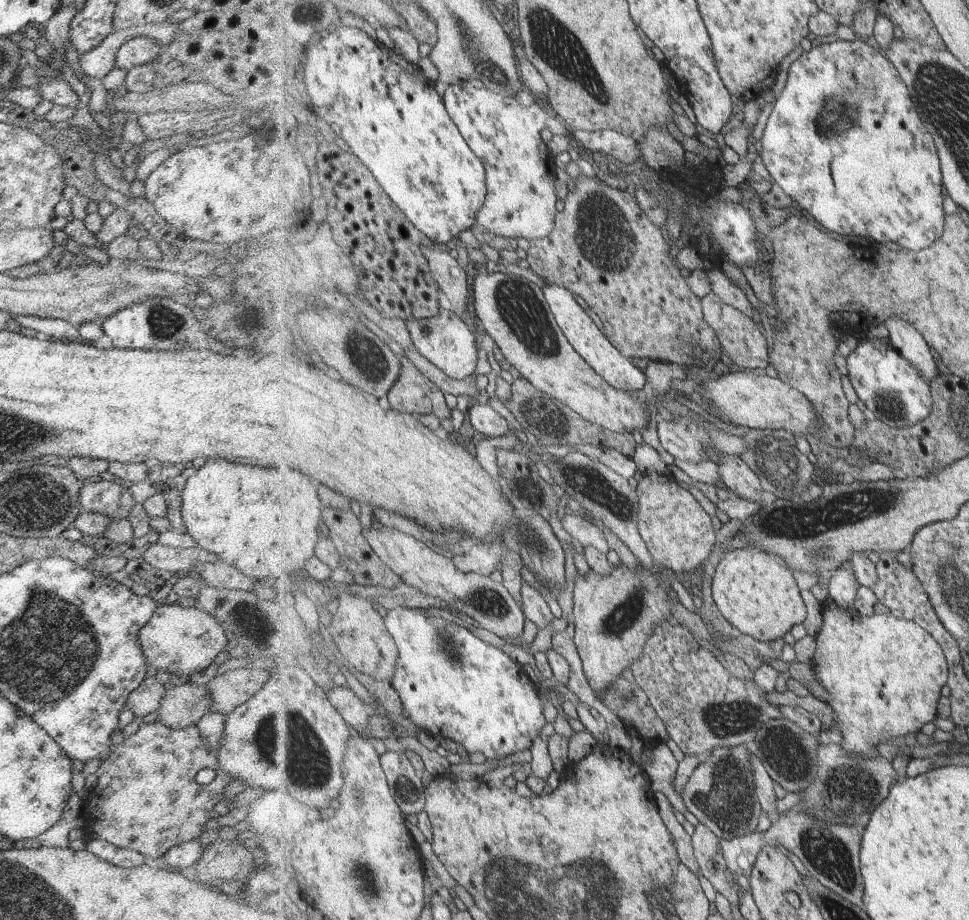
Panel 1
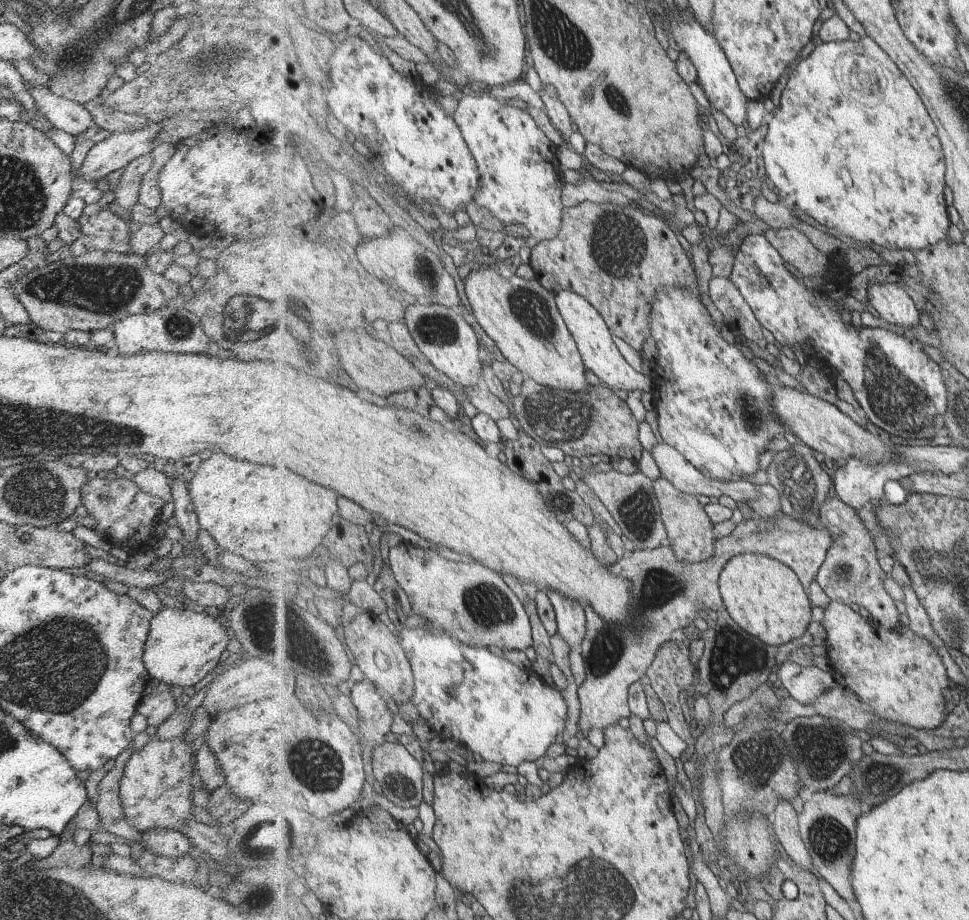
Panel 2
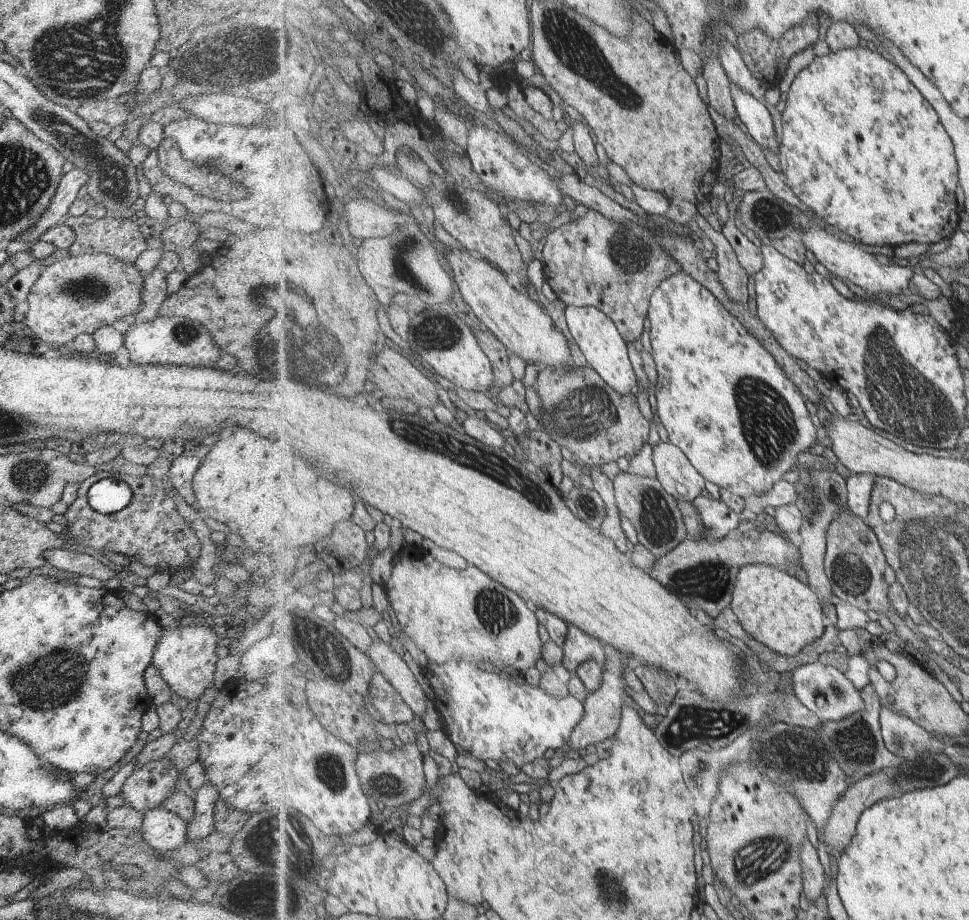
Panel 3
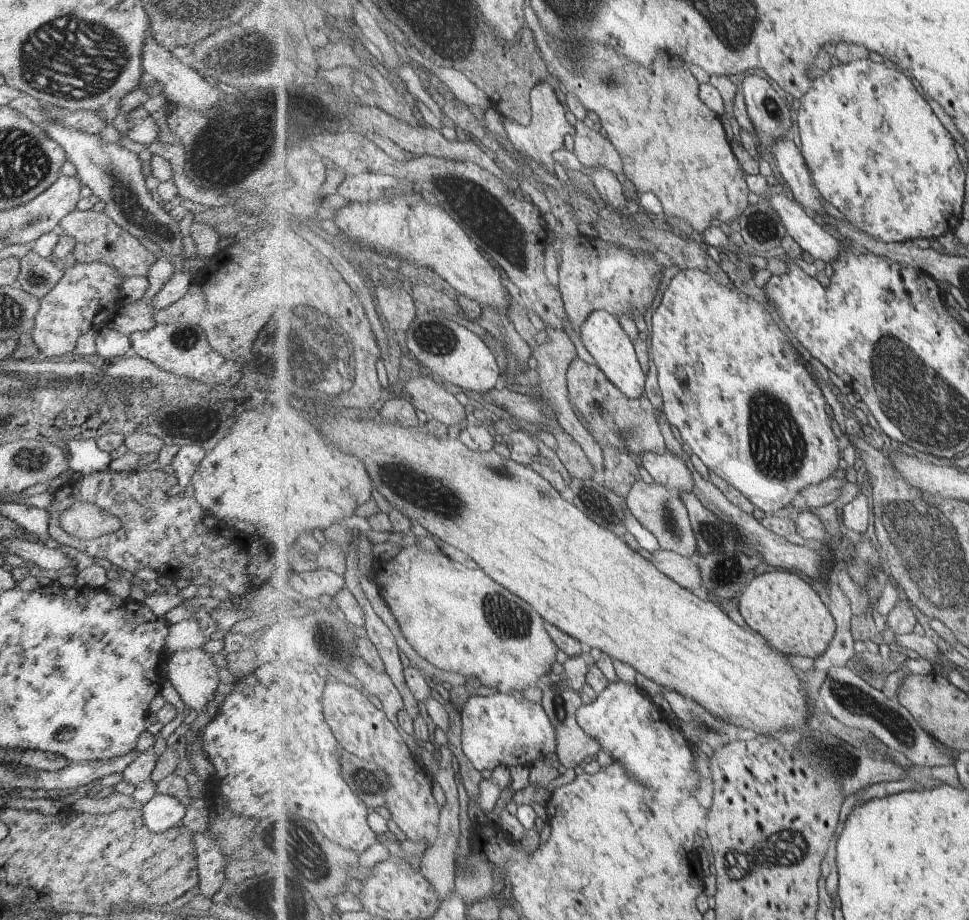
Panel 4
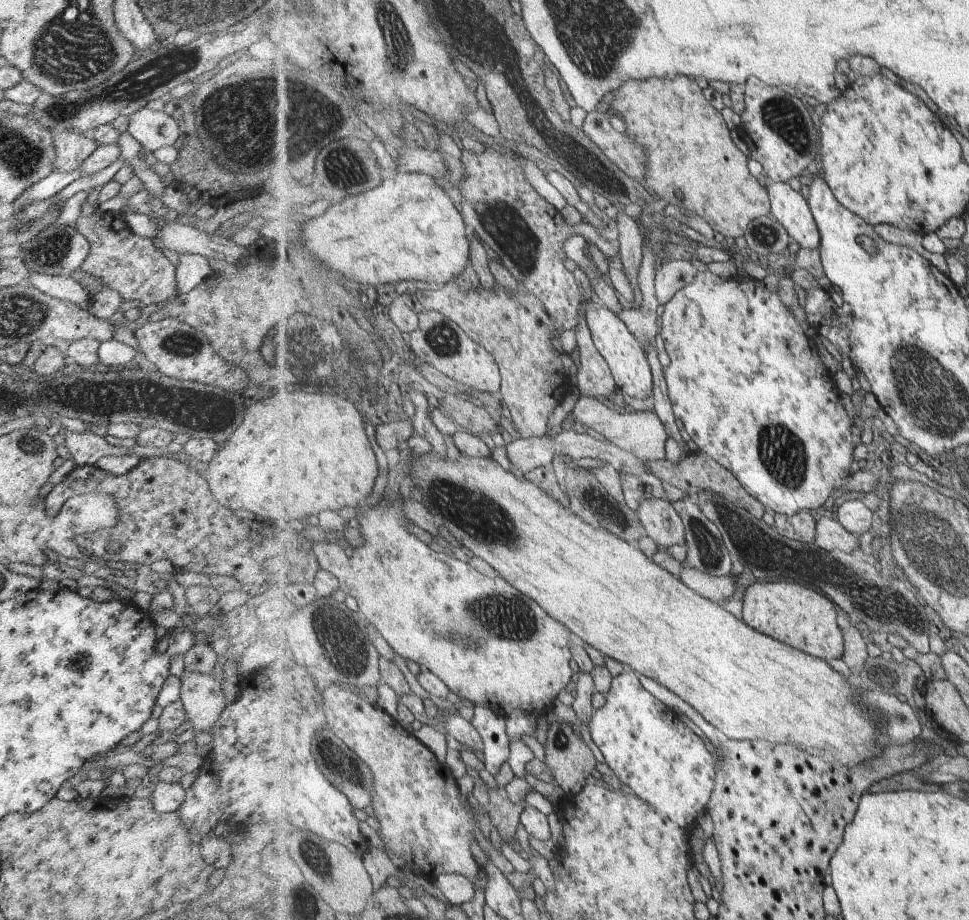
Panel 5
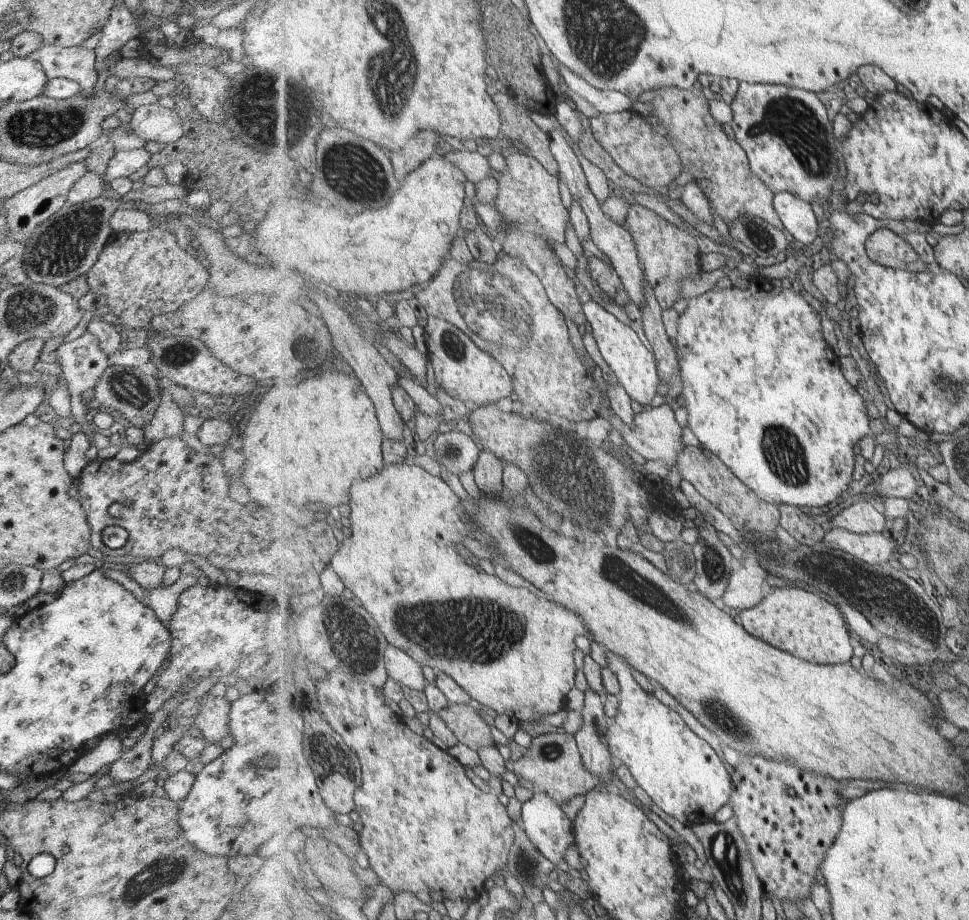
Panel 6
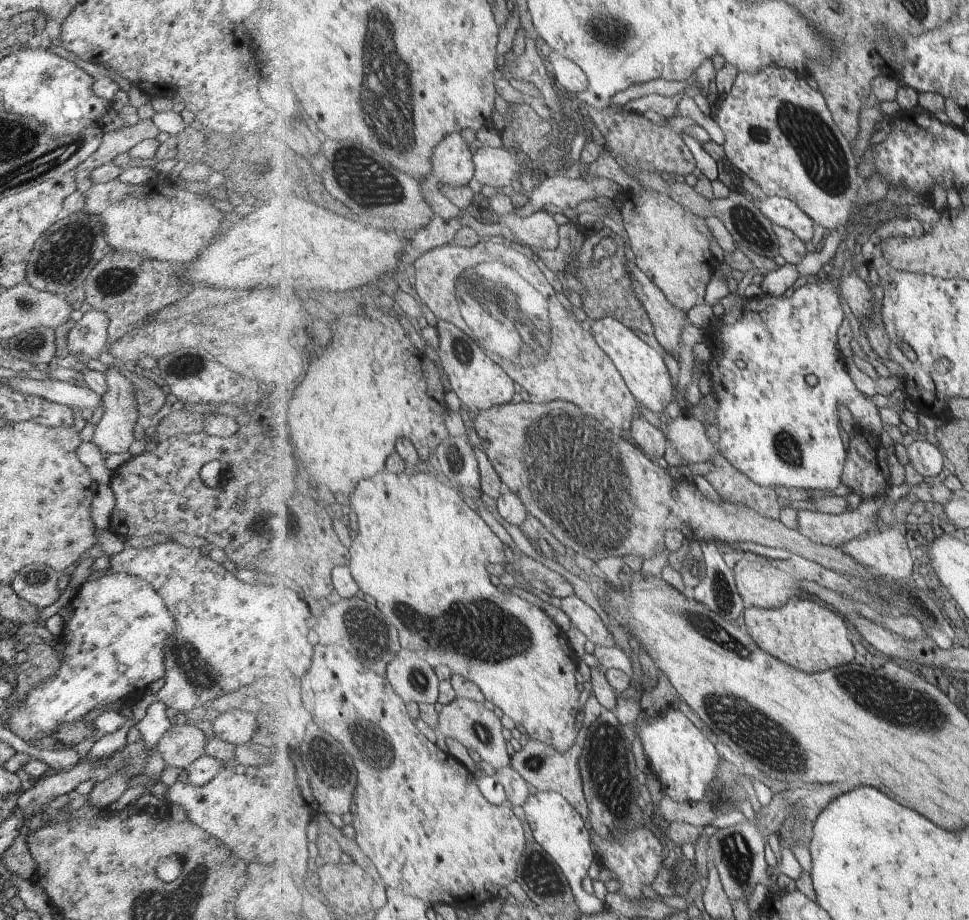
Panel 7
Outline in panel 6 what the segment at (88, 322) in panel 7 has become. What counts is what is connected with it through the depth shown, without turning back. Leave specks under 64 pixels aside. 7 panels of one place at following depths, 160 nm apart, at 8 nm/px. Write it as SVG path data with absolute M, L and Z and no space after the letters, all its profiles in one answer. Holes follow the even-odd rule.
M86 333L65 343L60 343L55 350L56 361L65 378L69 392L81 393L87 388L95 388L108 359L99 349L99 340L95 335Z

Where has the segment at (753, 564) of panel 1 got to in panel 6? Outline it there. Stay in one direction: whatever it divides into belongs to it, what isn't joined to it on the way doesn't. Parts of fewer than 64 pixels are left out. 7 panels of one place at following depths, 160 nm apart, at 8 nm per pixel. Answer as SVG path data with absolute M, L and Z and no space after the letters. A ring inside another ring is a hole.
M797 587L775 588L757 606L743 610L739 617L745 630L759 640L787 651L793 656L801 657L804 661L810 663L816 665L840 665L849 663L849 660L856 656L851 639L852 632L845 624L843 612L837 604L815 589L811 591L811 589L805 590L805 588Z

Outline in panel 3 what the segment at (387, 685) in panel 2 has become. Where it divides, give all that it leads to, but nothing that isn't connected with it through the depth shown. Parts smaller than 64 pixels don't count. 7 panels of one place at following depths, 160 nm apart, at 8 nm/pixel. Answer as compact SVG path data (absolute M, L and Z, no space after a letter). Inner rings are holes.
M373 634L375 640L371 650L366 654L373 660L376 671L381 672L388 684L402 698L416 715L427 714L427 694L423 692L421 682L415 678L411 668L405 664L405 660L399 657L390 644L380 640Z

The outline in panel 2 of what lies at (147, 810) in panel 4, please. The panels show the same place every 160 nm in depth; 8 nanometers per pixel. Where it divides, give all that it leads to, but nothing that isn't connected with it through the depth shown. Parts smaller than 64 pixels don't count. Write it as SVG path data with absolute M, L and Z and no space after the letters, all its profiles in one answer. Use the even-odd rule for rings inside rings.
M149 830L139 840L147 850L156 850L171 858L180 858L191 850L190 841L182 833L173 830Z

